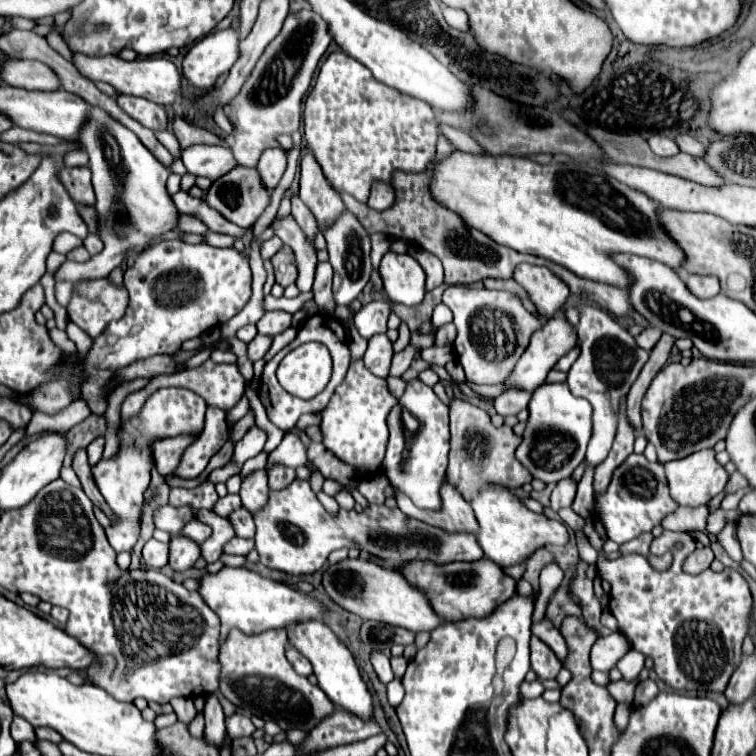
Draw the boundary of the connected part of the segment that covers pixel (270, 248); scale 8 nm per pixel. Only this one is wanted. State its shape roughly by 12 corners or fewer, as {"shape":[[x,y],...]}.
{"shape":[[277,236],[261,244],[261,258],[271,256],[283,246]]}

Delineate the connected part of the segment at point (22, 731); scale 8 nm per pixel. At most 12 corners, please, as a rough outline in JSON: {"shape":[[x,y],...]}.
{"shape":[[15,716],[11,736],[17,744],[37,742],[35,728]]}

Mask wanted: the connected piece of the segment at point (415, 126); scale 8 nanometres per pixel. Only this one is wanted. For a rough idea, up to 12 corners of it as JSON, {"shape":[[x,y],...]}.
{"shape":[[337,50],[303,111],[335,190],[423,172],[433,108]]}

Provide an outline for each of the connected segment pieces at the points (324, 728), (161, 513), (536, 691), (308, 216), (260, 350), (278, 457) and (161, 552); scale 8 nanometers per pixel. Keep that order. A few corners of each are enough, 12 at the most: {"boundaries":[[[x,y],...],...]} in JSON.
{"boundaries":[[[335,706],[309,738],[303,752],[365,740],[381,728],[375,718]],[[163,506],[155,526],[171,536],[195,518],[193,508]],[[539,680],[521,682],[523,698],[539,698],[545,688]],[[299,194],[291,196],[291,214],[313,240],[317,220]],[[257,334],[249,342],[249,360],[259,360],[271,348],[273,336]],[[295,434],[269,454],[269,464],[305,466],[307,448]],[[151,538],[143,546],[143,558],[151,568],[167,564],[169,546]]]}

